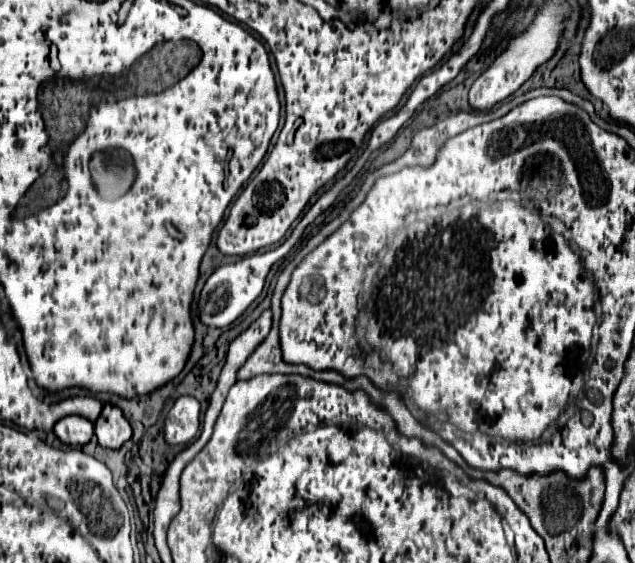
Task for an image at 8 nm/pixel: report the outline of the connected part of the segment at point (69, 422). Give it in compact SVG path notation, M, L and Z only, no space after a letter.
M70 415L70 417L64 417L60 419L56 425L54 425L54 433L56 437L64 443L64 445L86 445L92 435L94 435L94 425L84 419L84 417L78 417L78 415Z

